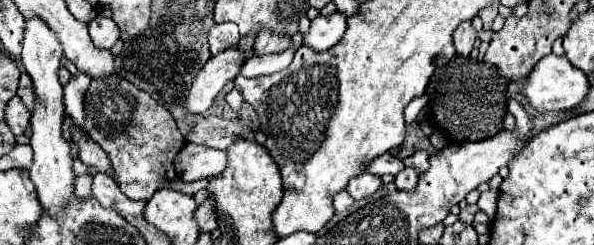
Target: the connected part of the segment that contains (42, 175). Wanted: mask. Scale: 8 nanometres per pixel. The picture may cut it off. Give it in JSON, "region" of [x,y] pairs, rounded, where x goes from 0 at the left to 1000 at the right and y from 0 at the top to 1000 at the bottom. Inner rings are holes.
{"region":[[[49,65],[42,73],[42,155],[39,155],[39,212],[35,253],[45,286],[45,302],[56,327],[56,376],[59,376],[59,441],[52,465],[52,604],[56,604],[56,678],[49,686],[52,735],[62,759],[66,824],[79,873],[99,873],[109,857],[116,800],[123,792],[126,759],[126,702],[123,702],[123,637],[120,637],[120,580],[106,563],[106,351],[99,335],[96,286],[103,269],[106,196],[96,163],[96,139],[76,98],[69,73]]]}

